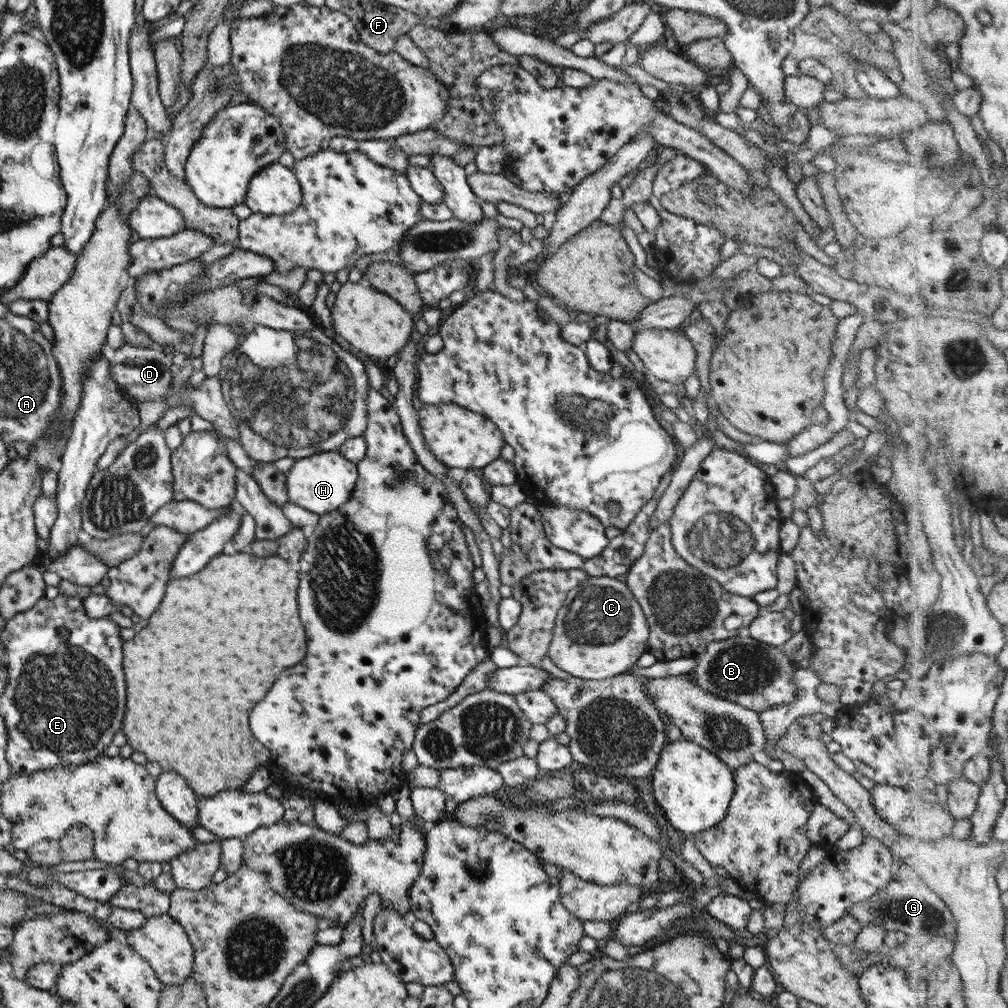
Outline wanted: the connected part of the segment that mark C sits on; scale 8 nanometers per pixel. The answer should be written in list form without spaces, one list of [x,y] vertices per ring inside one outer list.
[[[587,577],[567,592],[561,608],[557,610],[551,643],[545,656],[559,670],[567,672],[574,678],[601,681],[635,667],[639,656],[646,653],[647,640],[647,622],[626,584],[609,577]]]

